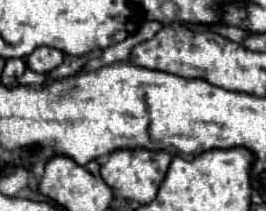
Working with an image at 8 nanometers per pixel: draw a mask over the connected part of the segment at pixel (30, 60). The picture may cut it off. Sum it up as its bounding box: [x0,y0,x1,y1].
[25,47,65,73]

